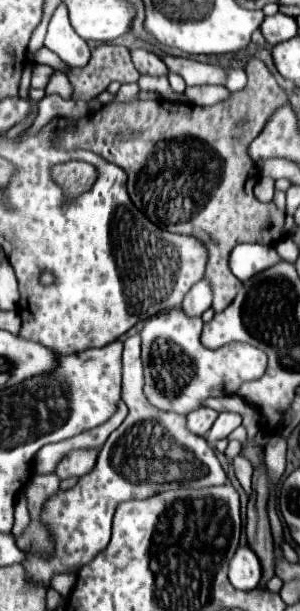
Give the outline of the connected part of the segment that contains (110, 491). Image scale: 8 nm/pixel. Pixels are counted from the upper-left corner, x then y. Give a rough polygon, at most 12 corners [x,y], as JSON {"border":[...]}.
{"border":[[139,336],[125,340],[129,414],[93,472],[45,500],[51,588],[111,540],[121,502],[227,482],[185,416],[145,400]]}

